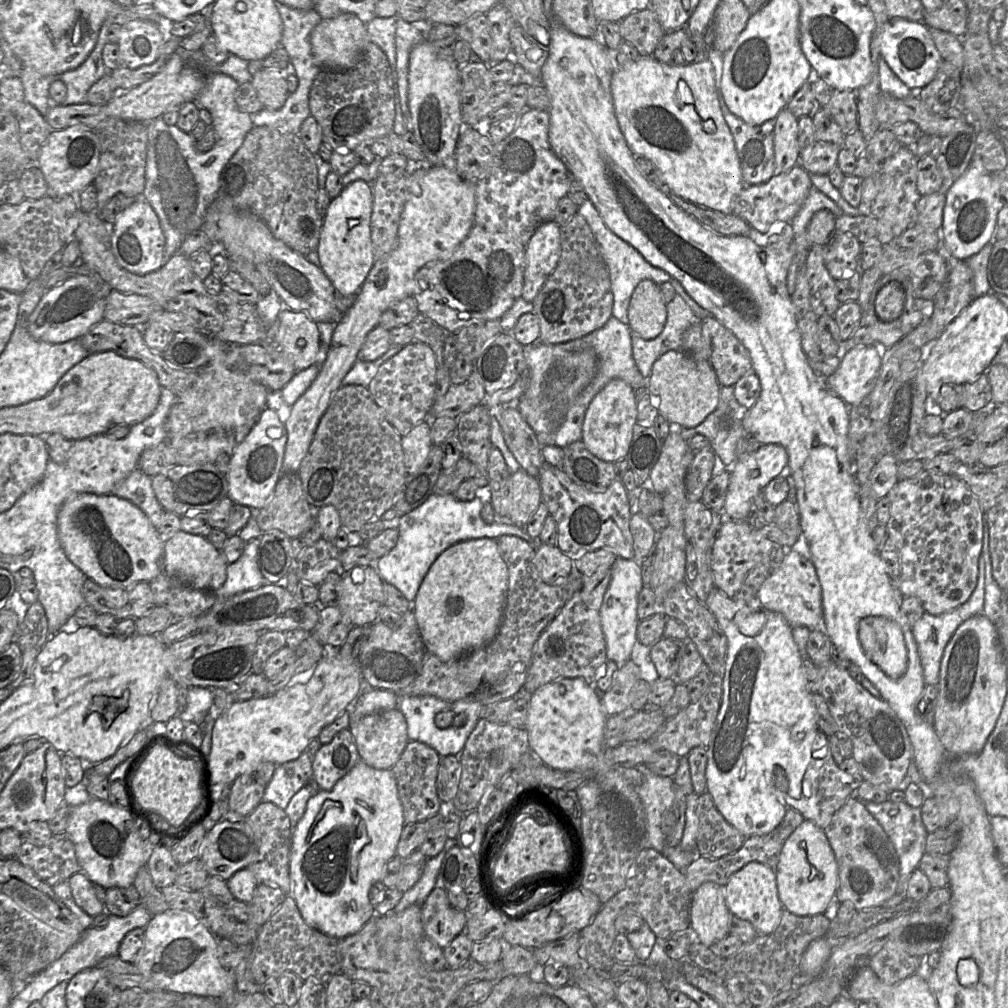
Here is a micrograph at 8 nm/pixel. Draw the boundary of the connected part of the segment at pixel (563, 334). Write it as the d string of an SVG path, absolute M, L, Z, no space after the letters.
M575 213L570 221L560 227L561 252L558 264L534 299L533 312L540 323L539 341L545 344L560 344L584 337L602 328L612 316L613 292L608 267L600 247L586 220Z

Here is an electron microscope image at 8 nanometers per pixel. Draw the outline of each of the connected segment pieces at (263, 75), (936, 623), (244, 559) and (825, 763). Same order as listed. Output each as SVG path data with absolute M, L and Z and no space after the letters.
M261 69L252 78L252 84L265 109L276 111L283 107L290 93L287 73L276 69Z
M981 551L978 582L970 598L957 608L943 614L932 615L925 612L922 618L912 627L913 635L918 646L924 681L927 685L938 685L944 650L957 628L970 617L983 613L985 599L985 570L986 565Z
M261 537L248 542L241 557L236 562L228 564L226 580L216 592L218 600L227 600L236 594L257 589L267 583L257 562L260 540Z
M821 730L816 731L812 745L812 759L802 780L803 796L793 798L782 793L788 807L800 812L806 820L812 821L823 830L829 825L834 813L853 795L848 784L848 777L833 759L828 736Z

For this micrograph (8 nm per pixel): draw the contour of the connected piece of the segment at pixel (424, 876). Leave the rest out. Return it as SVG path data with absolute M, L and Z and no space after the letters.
M447 838L443 849L427 859L419 880L405 891L391 913L400 913L413 904L421 904L437 886L437 875L446 853L456 845L456 838Z

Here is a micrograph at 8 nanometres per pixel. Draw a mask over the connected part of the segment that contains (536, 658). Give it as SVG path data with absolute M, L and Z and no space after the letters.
M612 568L598 569L594 574L583 576L583 586L558 612L550 624L542 631L532 649L532 657L527 671L524 691L531 695L541 686L560 680L582 678L588 685L594 685L599 669L606 663L606 641L601 625L600 609L612 576Z

